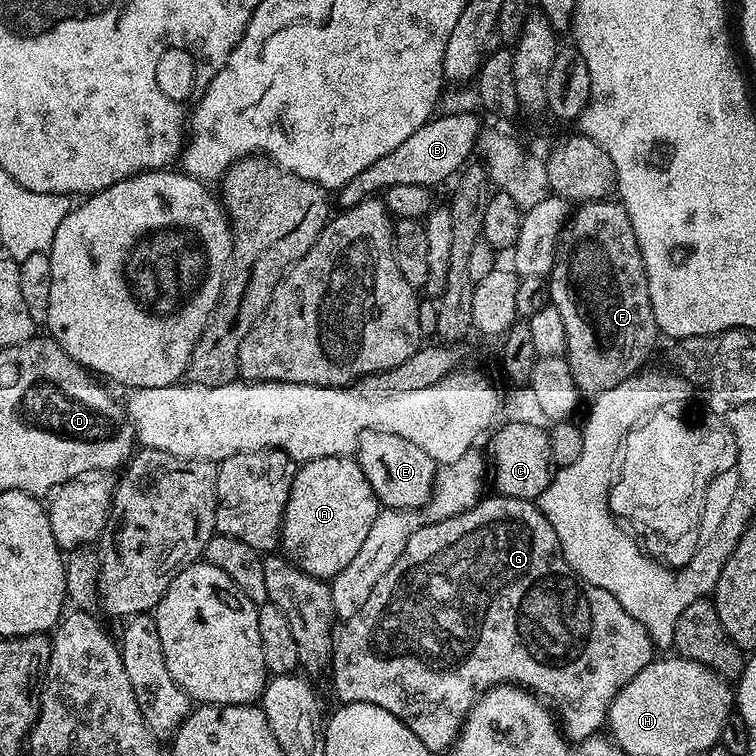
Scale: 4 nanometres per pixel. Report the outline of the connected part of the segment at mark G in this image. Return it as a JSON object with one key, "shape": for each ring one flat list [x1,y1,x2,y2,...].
{"shape":[[499,494,481,498,473,508,457,516,439,520,433,524,422,526,406,542,398,562,382,574,378,586,374,586,374,594,370,594,370,602,361,610,359,616,343,625,344,633,339,633,330,657,332,668,332,684,336,687,337,701,345,704,366,702,374,706,382,706,382,710,390,710,394,718,398,718,426,745,433,754,447,753,460,739,465,721,472,713,472,708,485,693,501,686,519,686,537,697,553,696,564,711,564,720,572,724,579,734,596,734,606,724,606,702,612,701,621,688,626,687,657,655,658,649,646,626,639,624,606,590,588,584,566,562,563,550,560,549,558,534,552,523,544,516,539,503,530,500,519,500]]}

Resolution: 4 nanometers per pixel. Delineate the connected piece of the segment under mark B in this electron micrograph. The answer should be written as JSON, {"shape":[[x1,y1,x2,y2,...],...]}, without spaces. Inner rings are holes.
{"shape":[[460,112,457,116,440,115,433,115,417,132,410,134,410,138,406,138,406,142,402,142,398,150,386,154,386,158,378,158,374,166,368,166,366,170,362,170,362,174,339,189,339,207,352,208,392,186,422,186,428,190,431,189,431,184,440,184,448,179,451,181,469,163,468,155,475,148,477,150,481,143,482,130,479,118,472,112]]}

